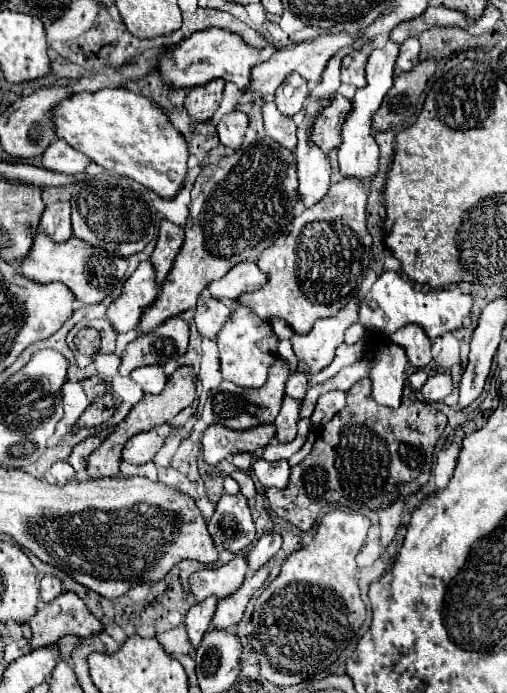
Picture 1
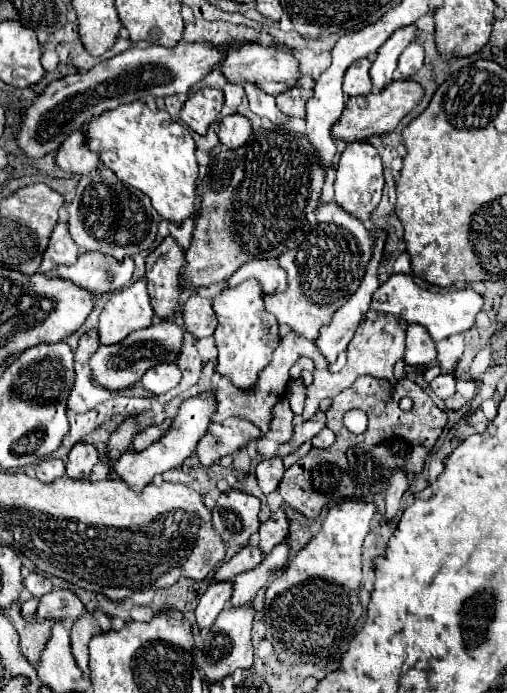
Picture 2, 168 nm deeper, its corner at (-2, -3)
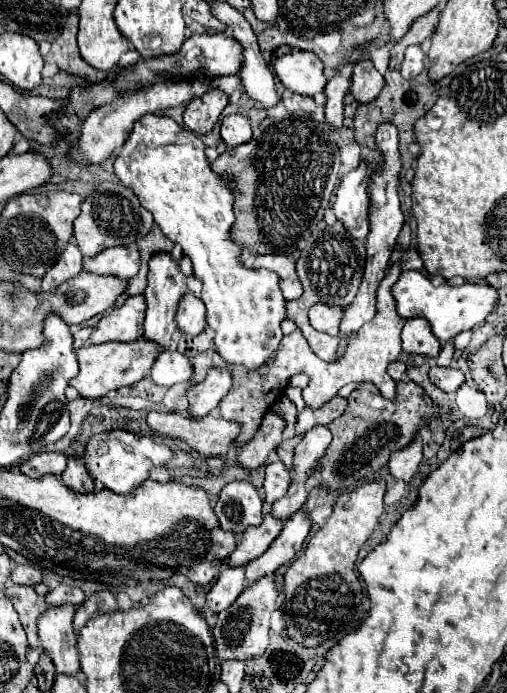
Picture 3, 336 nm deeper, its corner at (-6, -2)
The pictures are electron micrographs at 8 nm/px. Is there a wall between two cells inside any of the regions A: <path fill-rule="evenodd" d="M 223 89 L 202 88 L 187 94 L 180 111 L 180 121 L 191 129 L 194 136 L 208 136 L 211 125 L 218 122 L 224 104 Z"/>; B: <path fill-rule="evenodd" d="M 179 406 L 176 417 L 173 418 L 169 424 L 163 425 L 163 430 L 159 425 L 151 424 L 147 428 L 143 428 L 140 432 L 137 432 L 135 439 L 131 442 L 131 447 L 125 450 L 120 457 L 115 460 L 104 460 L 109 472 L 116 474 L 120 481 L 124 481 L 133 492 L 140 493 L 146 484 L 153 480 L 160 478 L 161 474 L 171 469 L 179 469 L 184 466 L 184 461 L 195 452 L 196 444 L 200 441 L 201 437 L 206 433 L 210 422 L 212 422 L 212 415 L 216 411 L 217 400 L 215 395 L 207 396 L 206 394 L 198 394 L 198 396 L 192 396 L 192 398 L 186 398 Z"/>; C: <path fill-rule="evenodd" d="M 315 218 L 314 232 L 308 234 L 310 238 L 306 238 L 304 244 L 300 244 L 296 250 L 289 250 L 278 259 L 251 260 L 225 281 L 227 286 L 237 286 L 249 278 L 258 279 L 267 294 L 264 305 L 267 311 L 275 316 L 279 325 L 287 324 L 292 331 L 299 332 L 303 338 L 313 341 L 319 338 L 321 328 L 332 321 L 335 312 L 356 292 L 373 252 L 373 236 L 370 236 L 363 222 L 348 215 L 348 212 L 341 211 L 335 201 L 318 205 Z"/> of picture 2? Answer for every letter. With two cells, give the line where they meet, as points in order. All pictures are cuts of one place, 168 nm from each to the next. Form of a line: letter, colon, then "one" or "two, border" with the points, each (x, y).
A: one
B: two, border (168, 424), (164, 433), (156, 441), (140, 450), (131, 447)
C: two, border (277, 259), (277, 263), (286, 273), (287, 287), (282, 292), (267, 295)

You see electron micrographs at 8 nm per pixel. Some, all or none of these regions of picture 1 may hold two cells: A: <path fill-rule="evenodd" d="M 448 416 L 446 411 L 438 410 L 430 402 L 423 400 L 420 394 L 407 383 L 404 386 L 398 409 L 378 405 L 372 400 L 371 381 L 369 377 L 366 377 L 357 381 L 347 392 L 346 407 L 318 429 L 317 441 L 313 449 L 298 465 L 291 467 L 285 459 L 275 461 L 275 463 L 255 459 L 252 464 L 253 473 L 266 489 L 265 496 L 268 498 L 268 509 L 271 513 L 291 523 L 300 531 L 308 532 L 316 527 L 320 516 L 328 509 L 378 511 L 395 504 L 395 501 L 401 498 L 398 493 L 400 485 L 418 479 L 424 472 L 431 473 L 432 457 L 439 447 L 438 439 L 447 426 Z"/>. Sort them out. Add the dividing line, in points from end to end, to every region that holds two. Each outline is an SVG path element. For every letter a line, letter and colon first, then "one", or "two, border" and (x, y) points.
A: two, border (291, 467), (288, 483), (284, 488), (269, 487), (266, 490)

